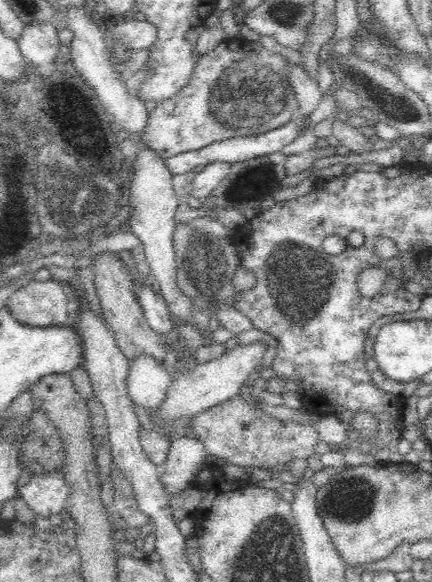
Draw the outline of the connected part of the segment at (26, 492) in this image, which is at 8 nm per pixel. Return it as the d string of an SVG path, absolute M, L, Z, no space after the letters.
M61 471L47 475L31 475L31 481L19 489L25 505L35 513L49 519L53 513L63 513L69 499L69 485Z

